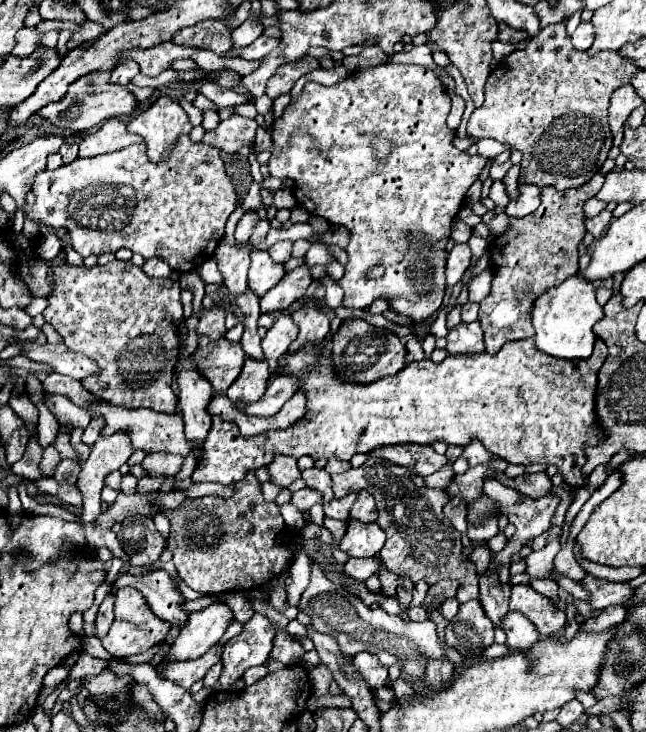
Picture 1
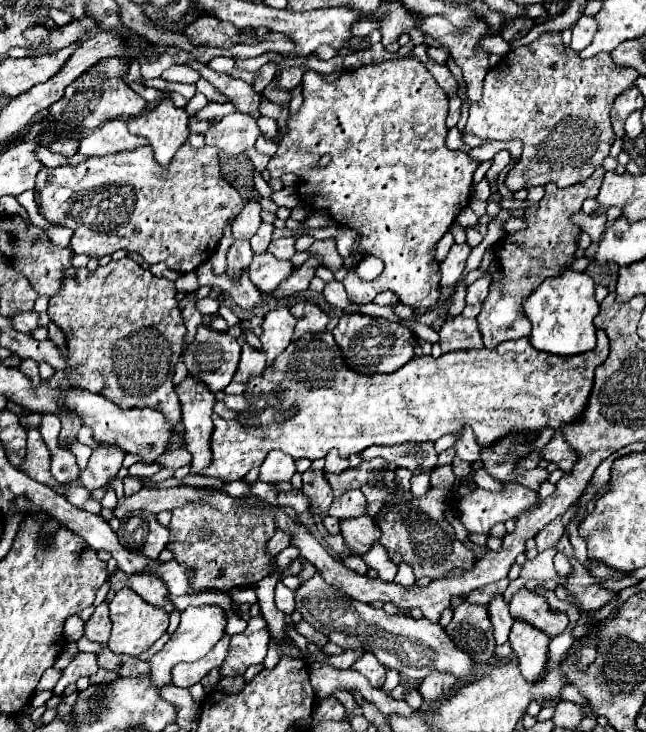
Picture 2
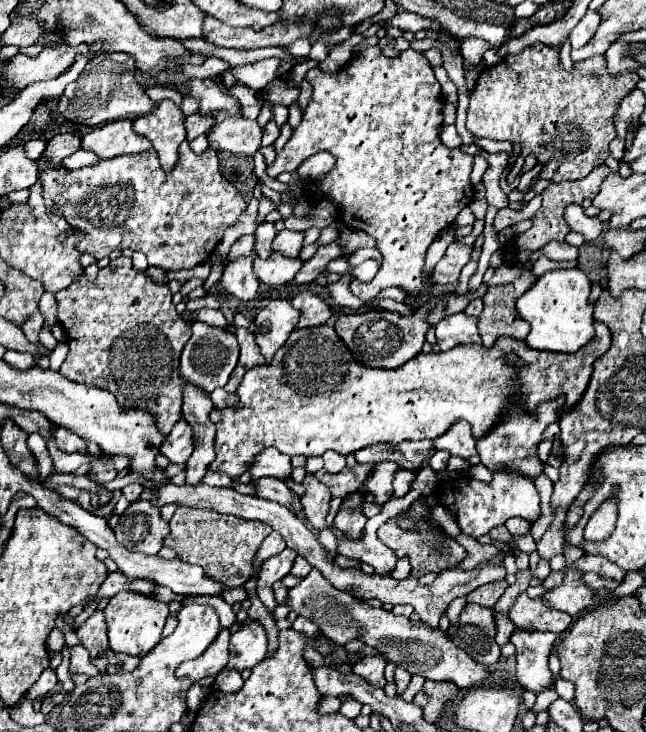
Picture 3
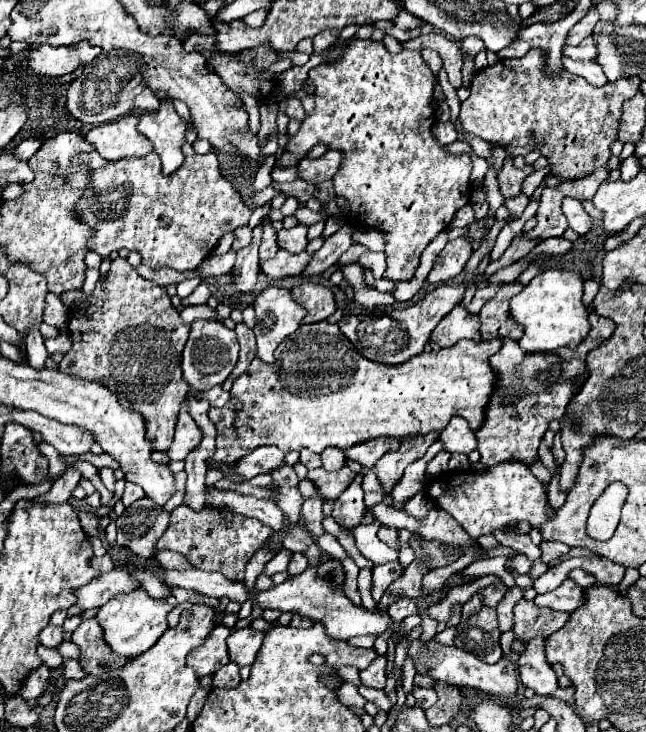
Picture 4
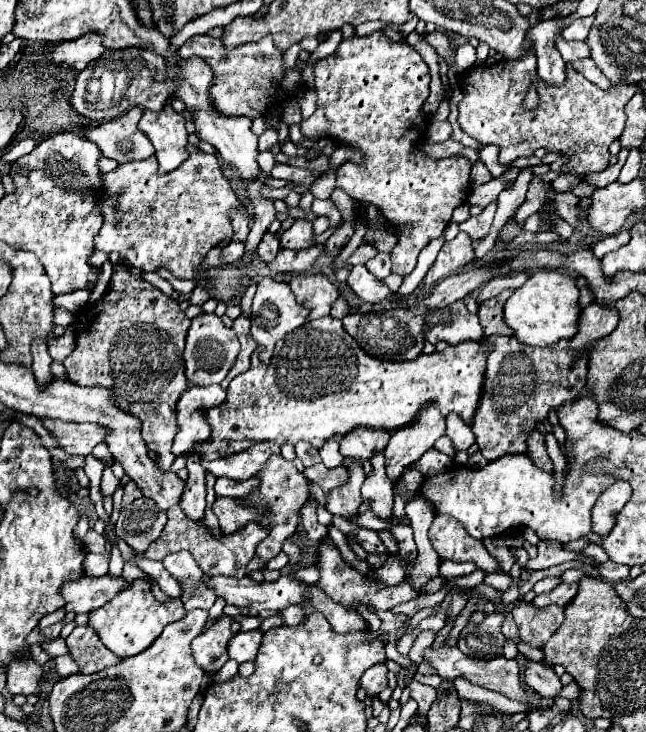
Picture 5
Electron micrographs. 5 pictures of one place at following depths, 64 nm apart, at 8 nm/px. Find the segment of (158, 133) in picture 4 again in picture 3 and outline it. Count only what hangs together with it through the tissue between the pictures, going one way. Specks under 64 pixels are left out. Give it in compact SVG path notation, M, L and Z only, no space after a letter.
M162 100L152 112L138 116L134 130L152 142L164 172L178 164L178 146L186 140L186 130L184 114L172 100Z

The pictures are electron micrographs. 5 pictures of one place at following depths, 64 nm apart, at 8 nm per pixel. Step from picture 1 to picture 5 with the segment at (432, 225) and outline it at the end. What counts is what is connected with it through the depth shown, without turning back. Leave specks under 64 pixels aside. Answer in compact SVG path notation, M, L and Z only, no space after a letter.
M374 32L370 36L350 36L342 40L336 56L328 56L316 62L316 112L300 122L300 130L308 138L332 136L338 138L358 150L364 152L364 166L354 162L344 162L336 172L336 186L346 190L354 200L374 204L394 226L410 224L410 236L400 236L396 248L392 250L392 272L410 274L416 266L416 258L420 250L434 238L442 236L444 228L450 222L452 210L466 202L470 192L470 168L468 158L449 157L432 159L422 156L420 152L412 152L416 140L426 130L426 118L422 114L422 104L428 98L430 72L420 54L406 42L394 42L382 32Z

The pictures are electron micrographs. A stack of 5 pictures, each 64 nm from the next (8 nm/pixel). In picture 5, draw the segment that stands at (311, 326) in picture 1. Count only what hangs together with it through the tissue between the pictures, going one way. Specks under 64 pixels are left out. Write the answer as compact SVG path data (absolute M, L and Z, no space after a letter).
M292 274L290 288L302 306L312 308L312 318L330 314L330 304L338 296L338 288L326 274Z

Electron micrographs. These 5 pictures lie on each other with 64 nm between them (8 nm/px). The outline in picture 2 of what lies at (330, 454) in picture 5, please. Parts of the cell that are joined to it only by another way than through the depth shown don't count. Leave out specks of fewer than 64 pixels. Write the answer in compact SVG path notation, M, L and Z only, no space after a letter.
M330 452L324 460L326 460L326 466L324 466L326 472L336 472L338 474L338 472L342 472L342 470L348 468L348 460L336 456L336 452Z

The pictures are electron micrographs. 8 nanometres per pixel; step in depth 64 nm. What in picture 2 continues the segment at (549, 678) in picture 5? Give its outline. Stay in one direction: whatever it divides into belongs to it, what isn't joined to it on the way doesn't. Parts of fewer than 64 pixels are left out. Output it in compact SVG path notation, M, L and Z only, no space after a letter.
M520 620L514 622L508 642L518 656L518 668L524 680L536 682L544 674L550 640L552 640L550 636L544 636L544 632L532 628L530 624Z

